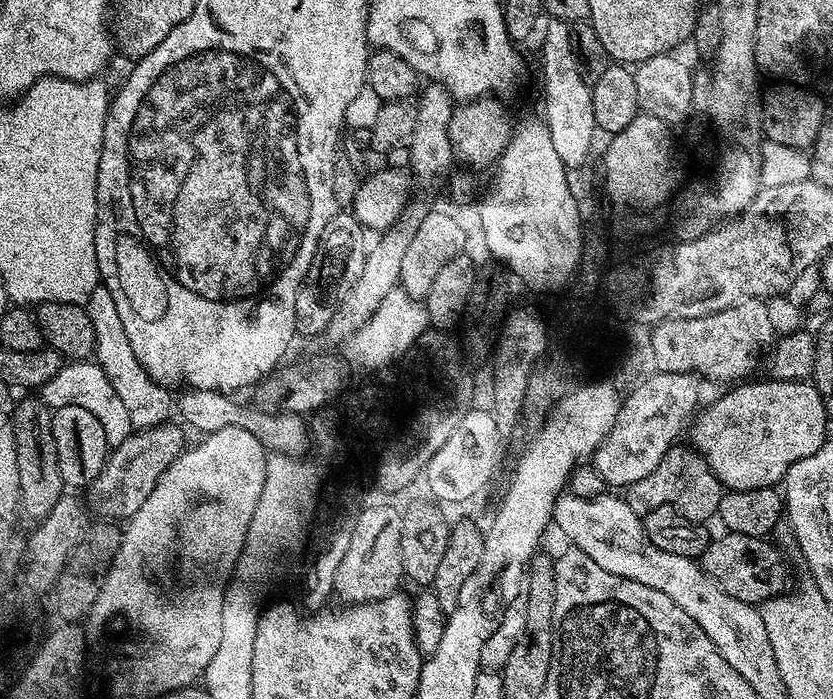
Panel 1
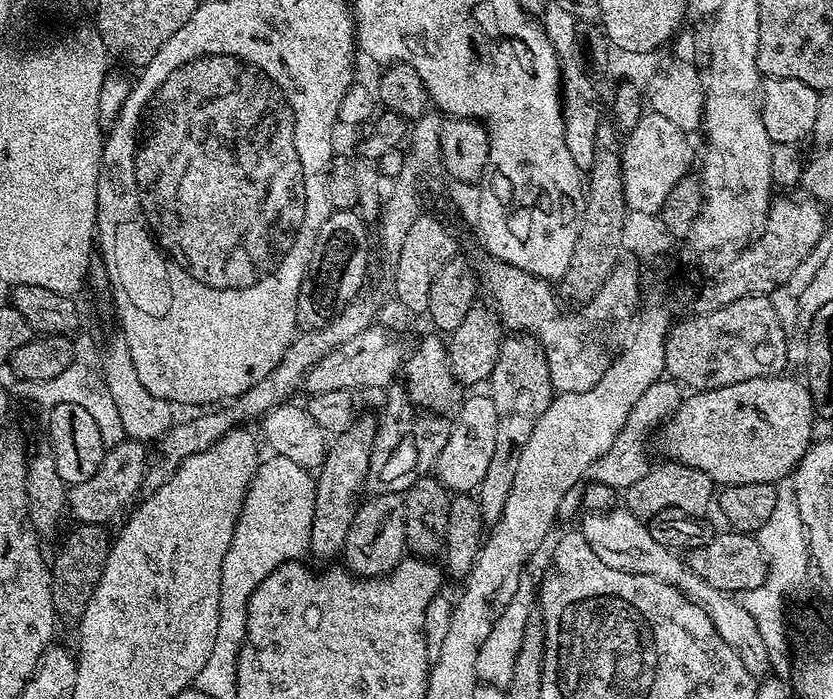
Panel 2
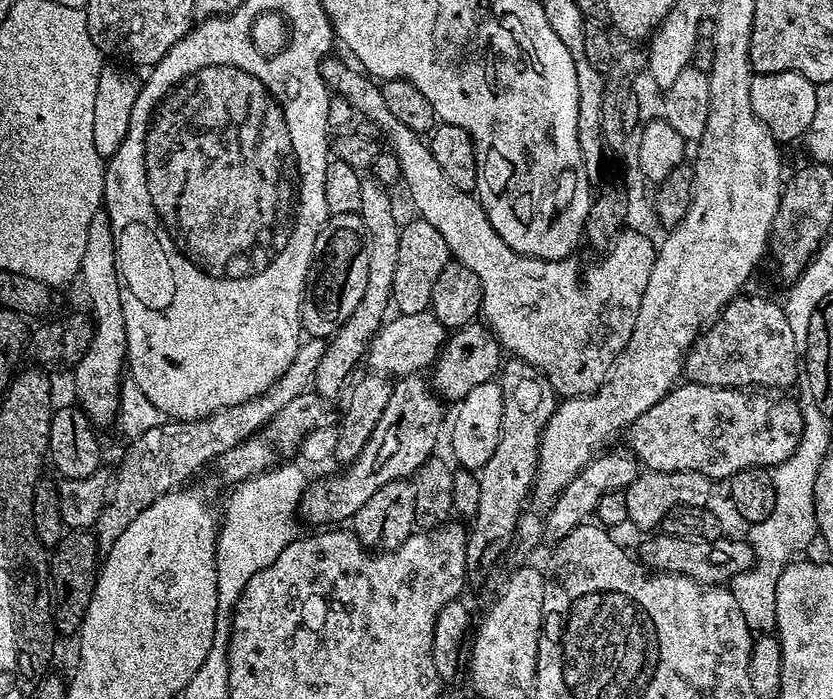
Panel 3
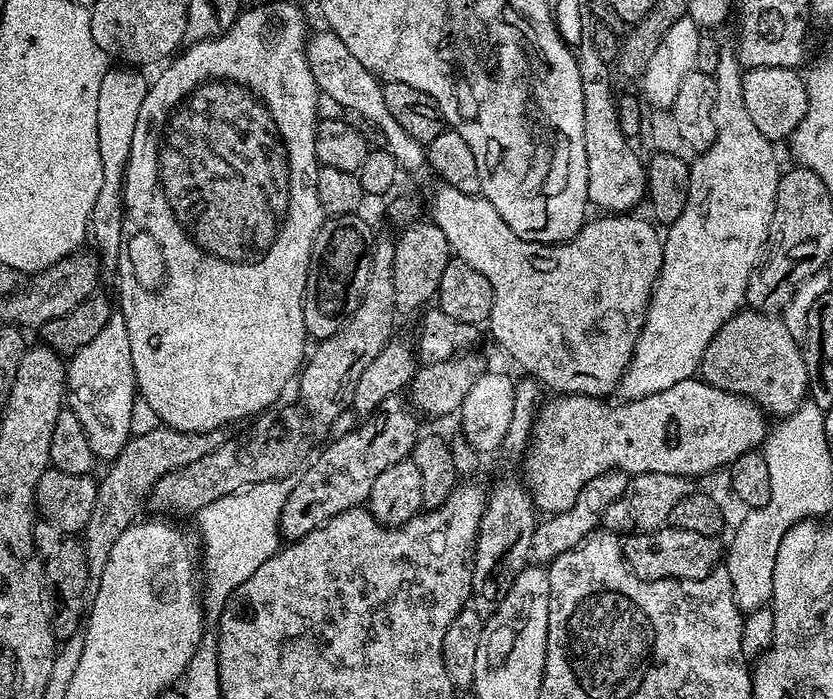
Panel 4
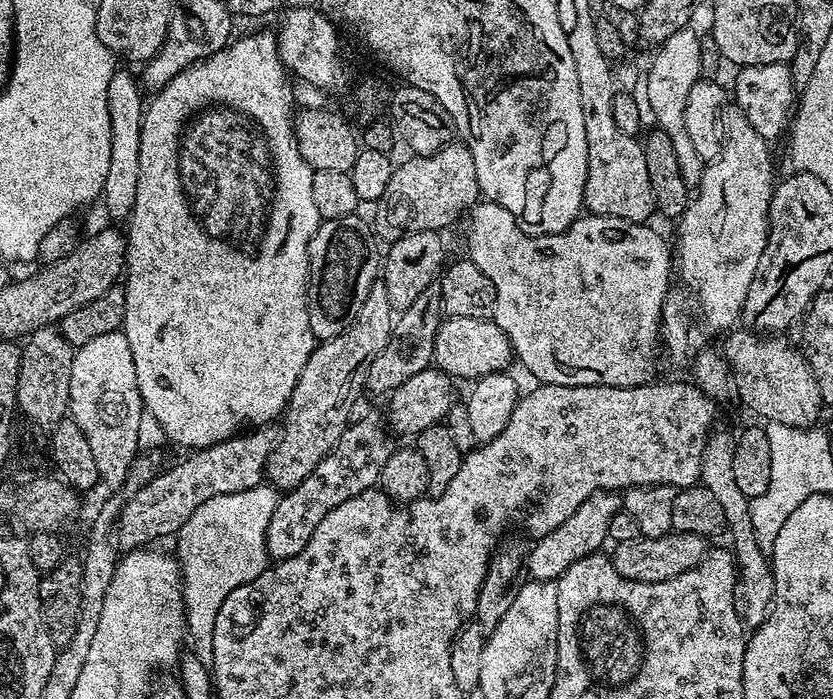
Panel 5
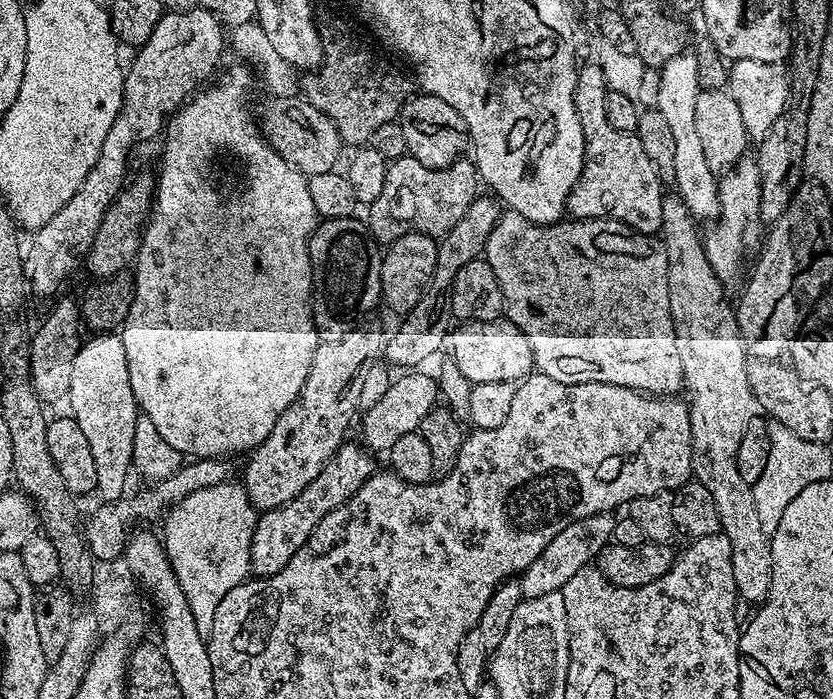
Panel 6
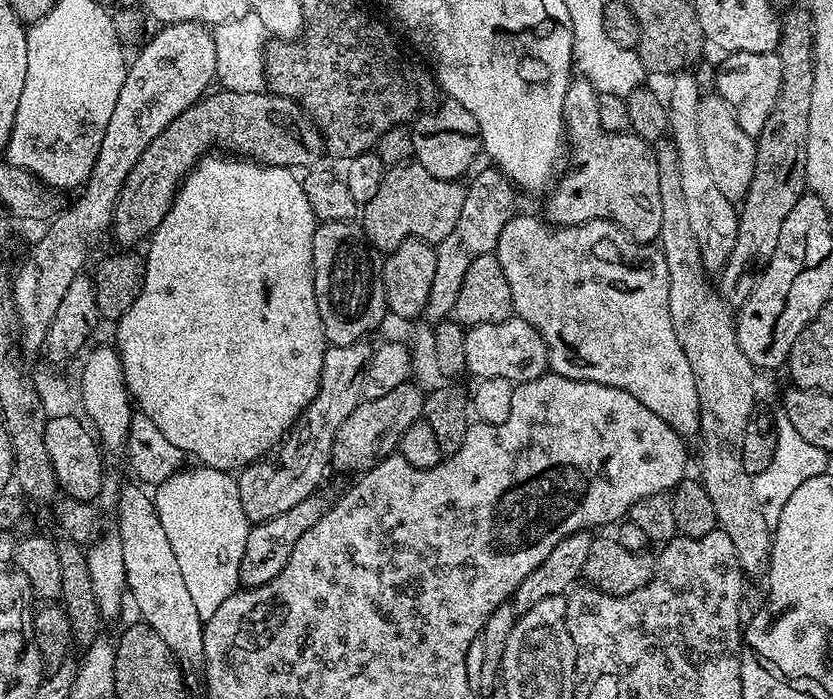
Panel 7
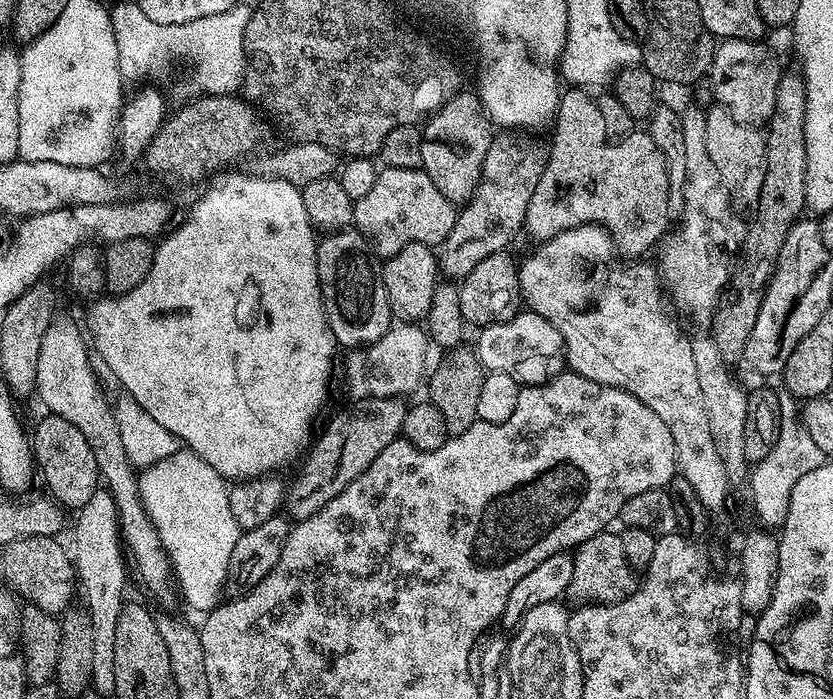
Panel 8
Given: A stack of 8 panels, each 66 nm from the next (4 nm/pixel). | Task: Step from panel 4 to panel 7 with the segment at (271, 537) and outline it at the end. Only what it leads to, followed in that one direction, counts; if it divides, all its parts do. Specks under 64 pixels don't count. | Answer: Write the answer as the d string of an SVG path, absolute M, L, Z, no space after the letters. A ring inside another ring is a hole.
M185 467L166 478L166 482L162 482L155 489L154 499L156 513L166 529L166 538L170 538L170 547L174 549L174 558L178 558L182 578L190 589L190 598L198 609L201 620L205 621L218 611L218 606L222 606L226 598L230 598L232 593L241 587L238 566L242 566L242 550L246 550L250 525L242 511L242 502L238 499L236 476L217 468L195 467Z

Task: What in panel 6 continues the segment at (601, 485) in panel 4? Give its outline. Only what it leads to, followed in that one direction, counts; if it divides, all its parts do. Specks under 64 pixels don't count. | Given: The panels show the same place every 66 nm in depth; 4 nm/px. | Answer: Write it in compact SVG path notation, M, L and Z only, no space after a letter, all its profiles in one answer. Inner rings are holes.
M599 512L590 514L588 518L582 518L578 522L570 522L566 530L561 530L554 539L550 541L550 546L530 562L530 566L521 572L518 579L520 589L524 599L542 598L542 594L554 594L561 591L578 574L578 570L589 567L599 557L600 551L608 545L617 517L610 512Z

